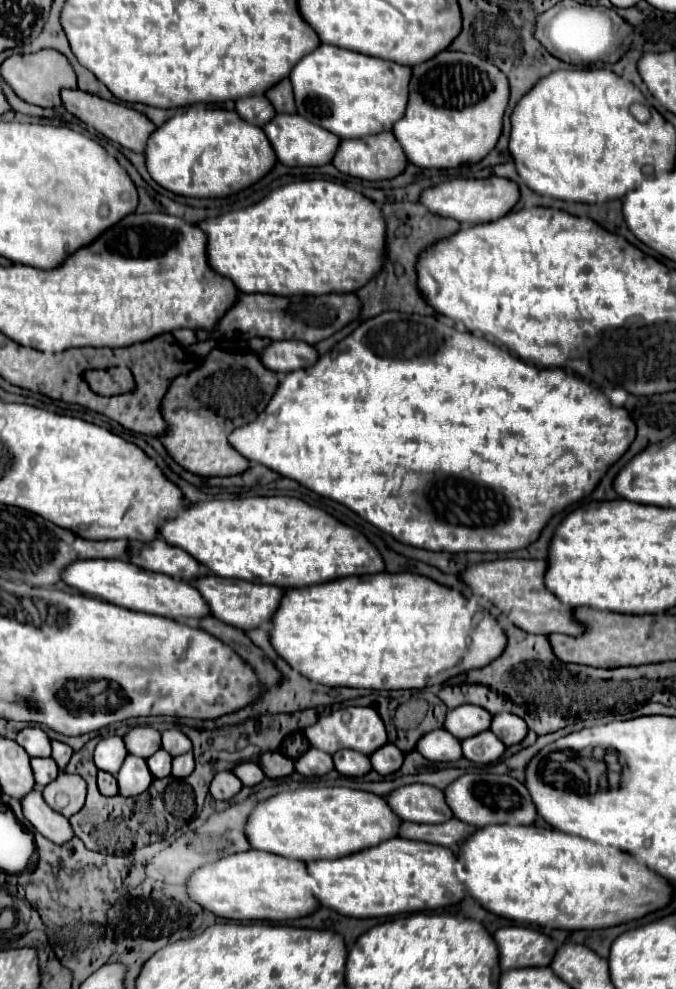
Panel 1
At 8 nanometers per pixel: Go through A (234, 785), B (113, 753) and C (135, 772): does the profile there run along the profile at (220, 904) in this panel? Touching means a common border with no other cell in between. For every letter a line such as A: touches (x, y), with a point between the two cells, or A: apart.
A: apart
B: apart
C: apart

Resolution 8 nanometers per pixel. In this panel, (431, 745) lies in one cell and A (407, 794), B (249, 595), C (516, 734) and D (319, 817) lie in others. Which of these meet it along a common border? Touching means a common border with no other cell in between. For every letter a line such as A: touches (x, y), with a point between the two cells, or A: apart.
A: apart
B: apart
C: apart
D: apart

